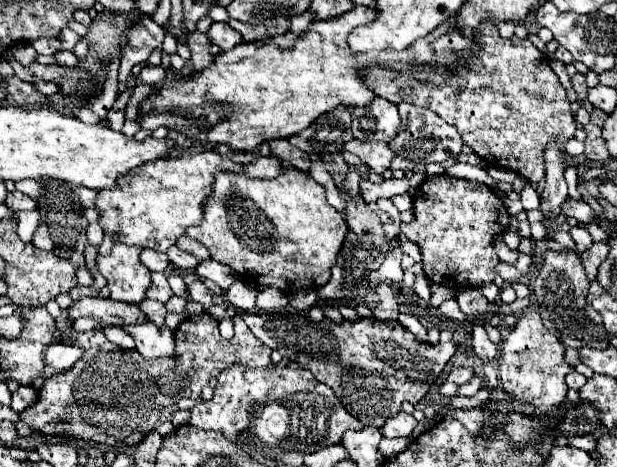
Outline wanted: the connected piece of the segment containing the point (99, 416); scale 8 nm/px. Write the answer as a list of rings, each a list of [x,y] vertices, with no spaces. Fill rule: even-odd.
[[[208,313],[192,315],[176,329],[178,357],[174,359],[142,359],[142,355],[134,349],[124,351],[122,347],[112,345],[104,337],[102,327],[86,333],[70,333],[70,337],[64,337],[62,343],[82,347],[82,359],[78,359],[70,371],[50,375],[38,391],[38,401],[24,409],[20,419],[44,435],[98,443],[112,449],[134,447],[148,433],[156,430],[158,409],[174,405],[174,399],[198,399],[202,387],[226,367],[244,365],[268,369],[272,365],[272,349],[264,347],[264,343],[254,335],[252,339],[244,337],[246,333],[252,331],[240,317],[236,317],[234,337],[222,339],[214,317]]]

